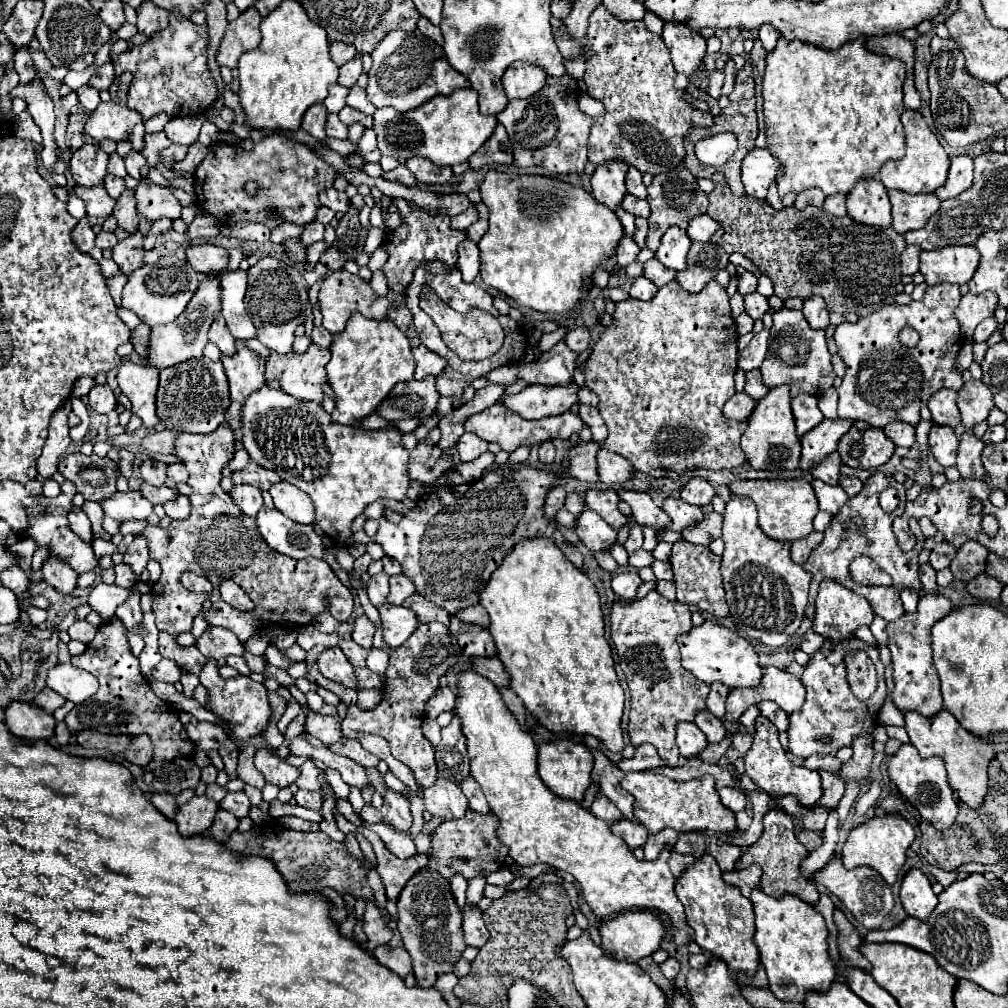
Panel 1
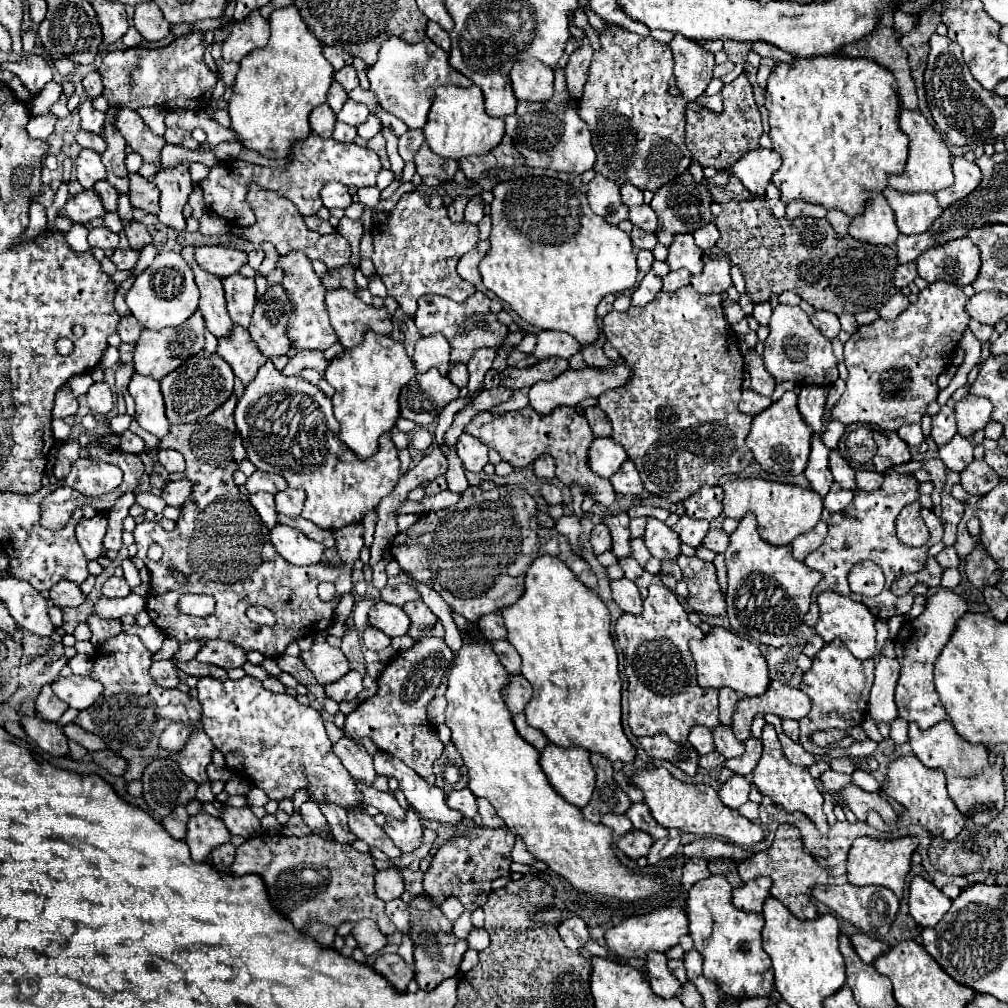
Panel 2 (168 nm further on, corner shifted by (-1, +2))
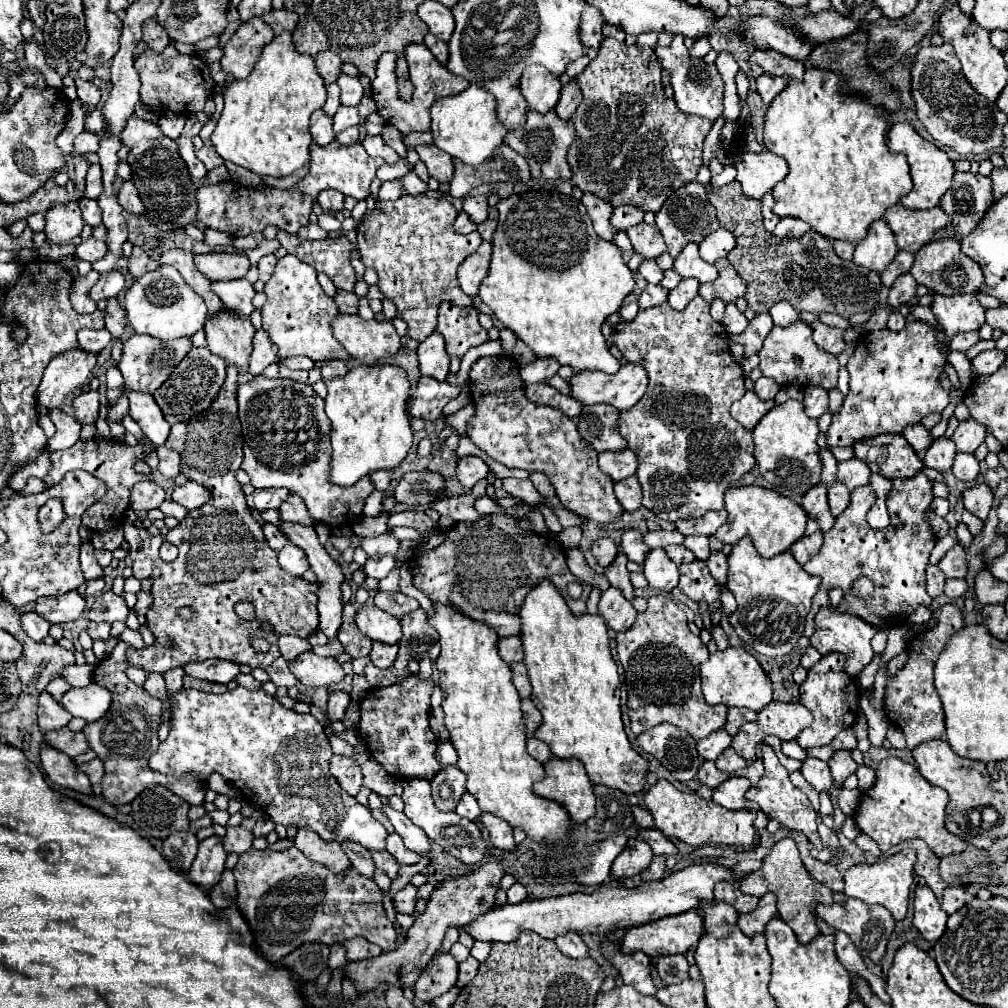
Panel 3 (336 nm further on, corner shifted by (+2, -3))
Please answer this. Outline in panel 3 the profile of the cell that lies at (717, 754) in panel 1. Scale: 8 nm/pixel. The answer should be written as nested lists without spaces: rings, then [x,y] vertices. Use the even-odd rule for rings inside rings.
[[[704,762],[702,764],[702,768],[698,770],[698,774],[696,774],[696,778],[700,780],[700,784],[706,784],[706,786],[710,786],[710,788],[716,788],[718,784],[722,784],[726,778],[728,778],[728,774],[726,772],[718,772],[718,768],[714,766],[714,762]]]

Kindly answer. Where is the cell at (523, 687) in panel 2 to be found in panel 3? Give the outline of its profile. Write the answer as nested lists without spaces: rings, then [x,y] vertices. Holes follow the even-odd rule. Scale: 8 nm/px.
[[[522,700],[522,712],[524,712],[524,726],[526,726],[526,732],[528,736],[534,736],[534,732],[538,730],[540,726],[540,712],[538,708],[534,706],[532,700]]]

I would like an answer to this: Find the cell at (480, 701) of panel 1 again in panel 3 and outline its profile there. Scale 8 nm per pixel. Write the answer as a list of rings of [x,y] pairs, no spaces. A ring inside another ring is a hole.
[[[432,602],[434,614],[428,622],[436,628],[442,644],[442,652],[436,660],[438,670],[438,686],[442,688],[444,702],[442,710],[446,714],[444,722],[450,732],[450,742],[458,752],[458,768],[466,774],[466,790],[478,798],[478,804],[484,812],[490,812],[502,820],[506,820],[512,828],[522,828],[528,838],[532,840],[548,840],[558,842],[568,836],[570,820],[566,810],[552,800],[542,800],[534,796],[532,784],[542,780],[544,768],[542,764],[526,752],[526,730],[522,728],[522,710],[520,710],[520,696],[510,680],[512,672],[510,666],[498,654],[498,634],[494,628],[486,626],[484,622],[472,620],[466,614],[458,612],[454,606],[446,606],[440,602]]]

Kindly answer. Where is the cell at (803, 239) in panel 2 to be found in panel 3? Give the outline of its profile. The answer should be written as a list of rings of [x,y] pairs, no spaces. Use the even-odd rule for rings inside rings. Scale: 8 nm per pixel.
[[[738,182],[710,192],[708,200],[718,210],[720,226],[734,232],[738,240],[728,260],[746,280],[746,300],[756,314],[768,312],[776,302],[786,300],[798,312],[830,312],[850,318],[856,312],[866,312],[884,302],[886,290],[882,288],[880,276],[838,258],[832,250],[832,240],[826,240],[816,232],[806,232],[806,236],[798,240],[778,240],[774,234],[766,232],[762,228],[760,202],[746,198]]]

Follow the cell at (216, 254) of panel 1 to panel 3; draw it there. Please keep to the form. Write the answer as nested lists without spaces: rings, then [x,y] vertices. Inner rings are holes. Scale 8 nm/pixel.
[[[198,254],[196,268],[210,280],[244,278],[250,260],[244,254]]]

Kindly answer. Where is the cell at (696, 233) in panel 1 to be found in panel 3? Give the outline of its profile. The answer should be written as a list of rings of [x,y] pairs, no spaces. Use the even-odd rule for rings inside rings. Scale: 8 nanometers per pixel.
[[[718,228],[700,244],[700,256],[702,260],[714,264],[718,258],[726,258],[734,250],[734,246],[736,246],[734,234],[724,228]]]

